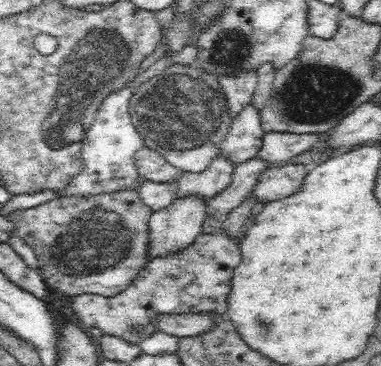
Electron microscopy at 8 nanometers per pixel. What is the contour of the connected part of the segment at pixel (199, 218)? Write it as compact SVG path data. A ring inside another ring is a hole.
M179 197L149 218L149 260L185 248L203 233L208 201Z

